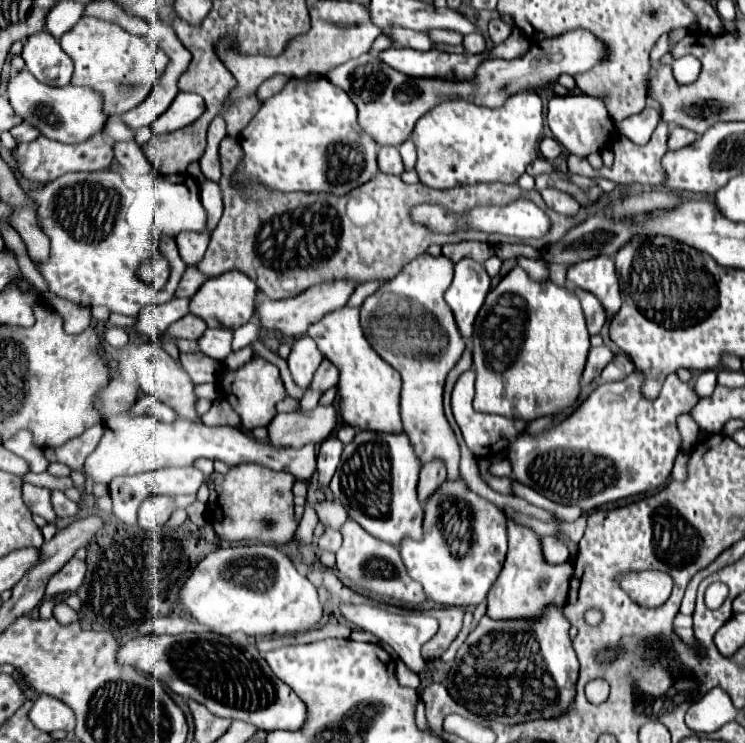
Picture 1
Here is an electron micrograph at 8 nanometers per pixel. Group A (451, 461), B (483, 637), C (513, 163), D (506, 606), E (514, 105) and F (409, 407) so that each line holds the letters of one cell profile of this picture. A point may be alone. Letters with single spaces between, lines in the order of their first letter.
A F
B
C E
D

